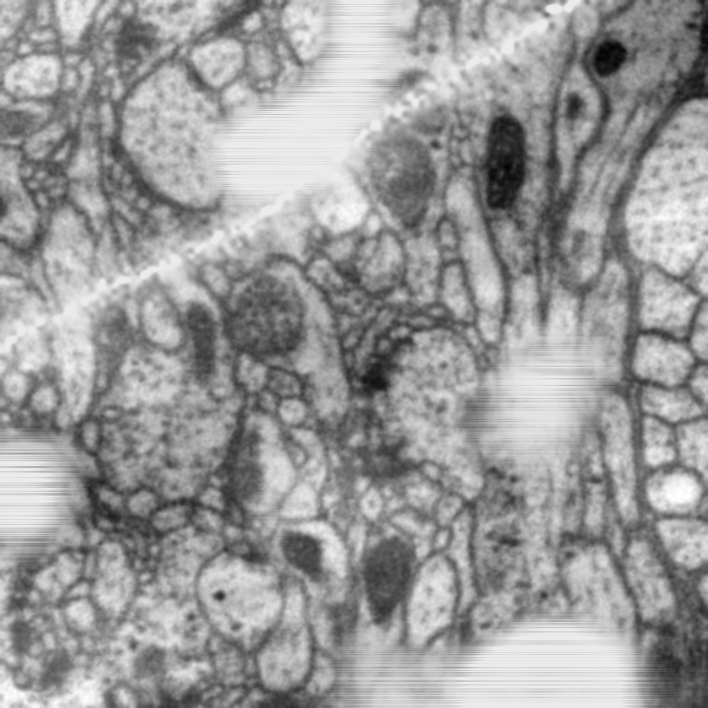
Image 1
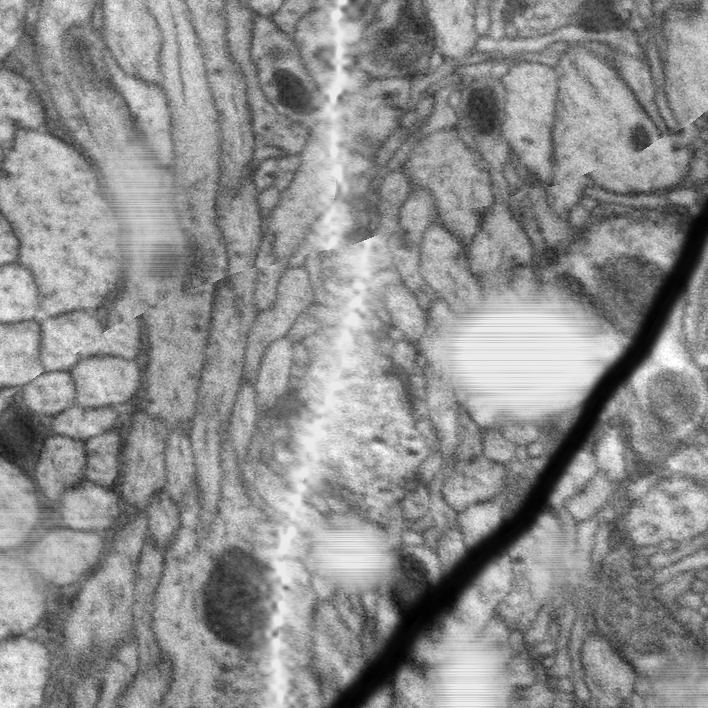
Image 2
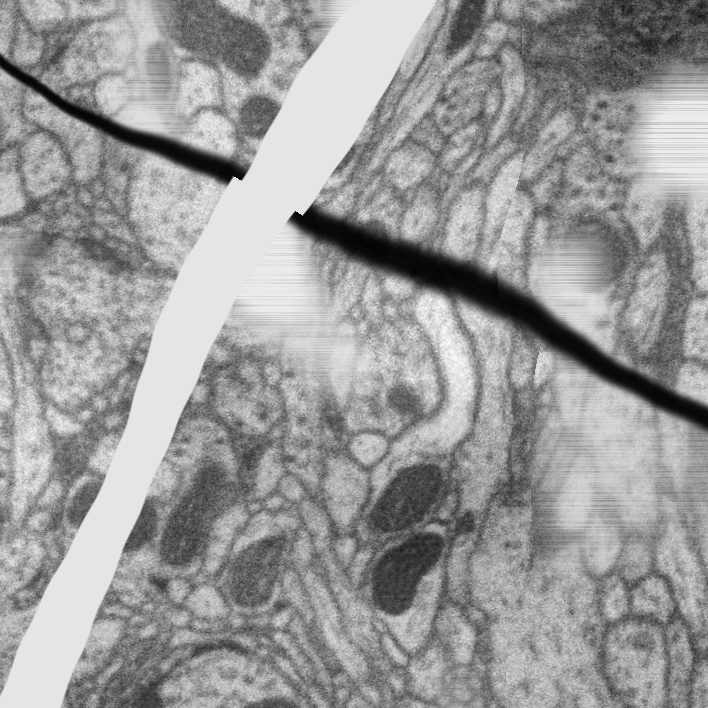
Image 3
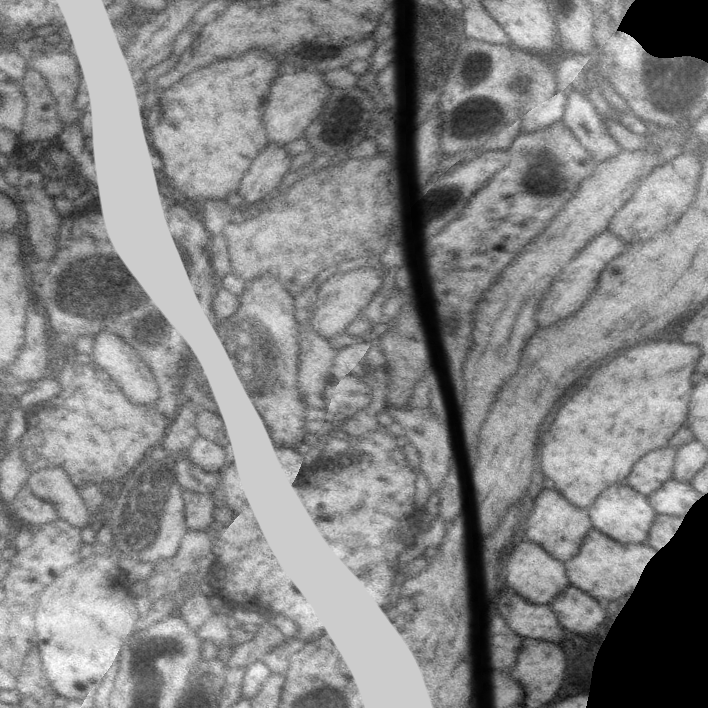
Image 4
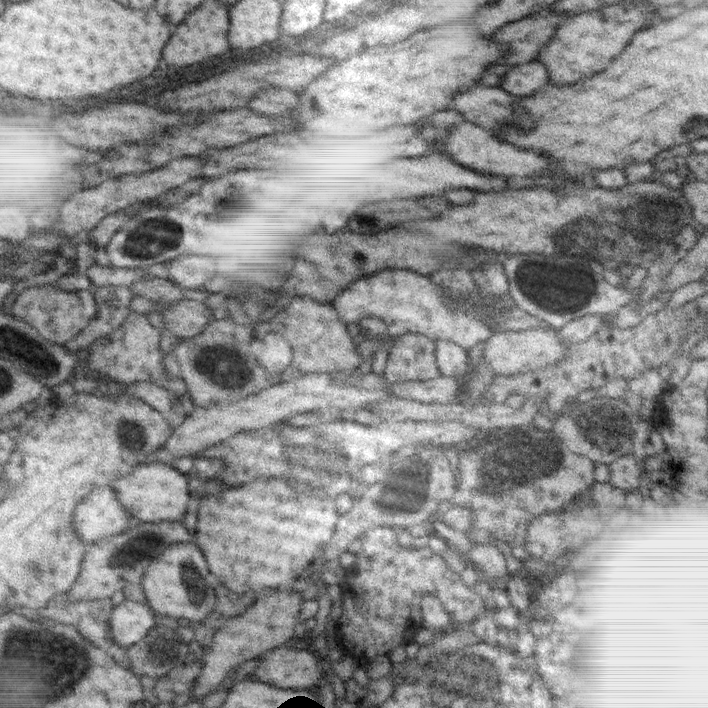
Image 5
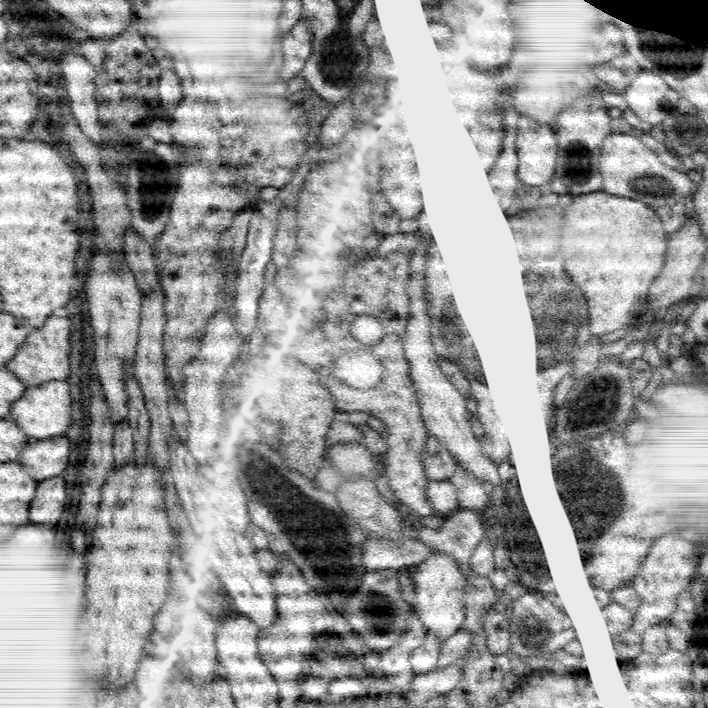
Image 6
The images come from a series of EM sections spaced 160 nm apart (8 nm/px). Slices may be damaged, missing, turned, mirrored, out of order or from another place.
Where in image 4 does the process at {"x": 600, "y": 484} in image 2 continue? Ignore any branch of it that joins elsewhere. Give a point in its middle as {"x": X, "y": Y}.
{"x": 34, "y": 512}

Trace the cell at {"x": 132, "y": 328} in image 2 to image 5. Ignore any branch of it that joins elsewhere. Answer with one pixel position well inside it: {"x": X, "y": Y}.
{"x": 203, "y": 35}

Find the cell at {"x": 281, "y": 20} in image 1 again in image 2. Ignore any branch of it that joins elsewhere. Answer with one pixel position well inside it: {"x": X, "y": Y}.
{"x": 451, "y": 11}

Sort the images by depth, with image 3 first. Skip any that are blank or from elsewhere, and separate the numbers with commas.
3, 5, 6, 1, 4, 2

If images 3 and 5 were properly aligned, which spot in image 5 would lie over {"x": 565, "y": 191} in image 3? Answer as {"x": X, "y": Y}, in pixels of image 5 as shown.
{"x": 79, "y": 204}

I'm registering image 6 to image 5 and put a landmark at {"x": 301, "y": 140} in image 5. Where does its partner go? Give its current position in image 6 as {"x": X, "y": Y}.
{"x": 158, "y": 422}

